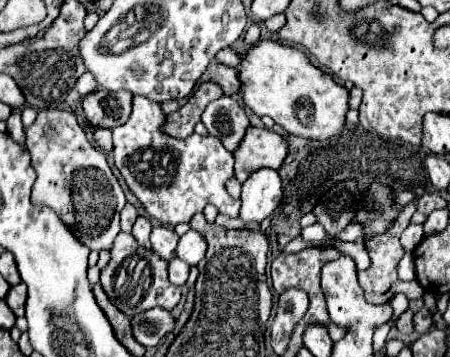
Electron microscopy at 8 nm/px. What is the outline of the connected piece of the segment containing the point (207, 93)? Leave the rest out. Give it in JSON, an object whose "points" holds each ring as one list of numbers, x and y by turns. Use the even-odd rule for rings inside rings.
{"points":[[201,83,197,87,197,91,185,101,185,105,179,111,167,115,163,131,177,139,189,137,193,133,195,125,201,121,201,113,209,105,209,101,215,101,215,97,221,97,221,95,223,95,223,91,219,89,219,85]]}

